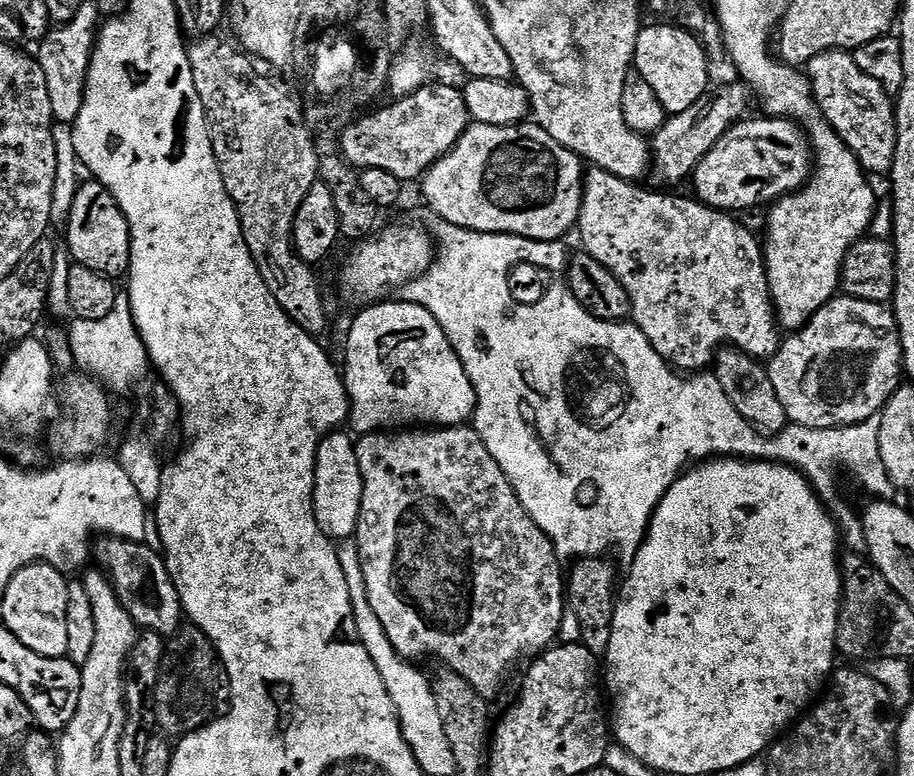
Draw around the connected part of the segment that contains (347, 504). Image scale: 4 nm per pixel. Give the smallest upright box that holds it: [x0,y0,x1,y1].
[312,430,362,542]

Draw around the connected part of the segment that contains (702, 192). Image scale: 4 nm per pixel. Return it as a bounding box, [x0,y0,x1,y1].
[690,118,814,214]

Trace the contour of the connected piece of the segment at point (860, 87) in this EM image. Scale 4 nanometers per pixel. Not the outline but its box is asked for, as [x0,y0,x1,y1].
[806,51,896,177]

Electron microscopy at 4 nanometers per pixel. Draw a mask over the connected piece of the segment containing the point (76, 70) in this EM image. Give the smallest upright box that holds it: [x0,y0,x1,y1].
[36,2,99,123]

